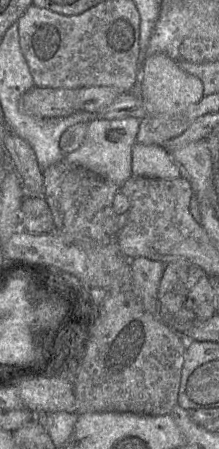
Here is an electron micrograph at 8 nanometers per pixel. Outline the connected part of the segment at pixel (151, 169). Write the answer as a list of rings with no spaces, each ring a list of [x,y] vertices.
[[[138,142],[132,149],[132,175],[168,180],[180,177],[170,152],[158,145]]]

